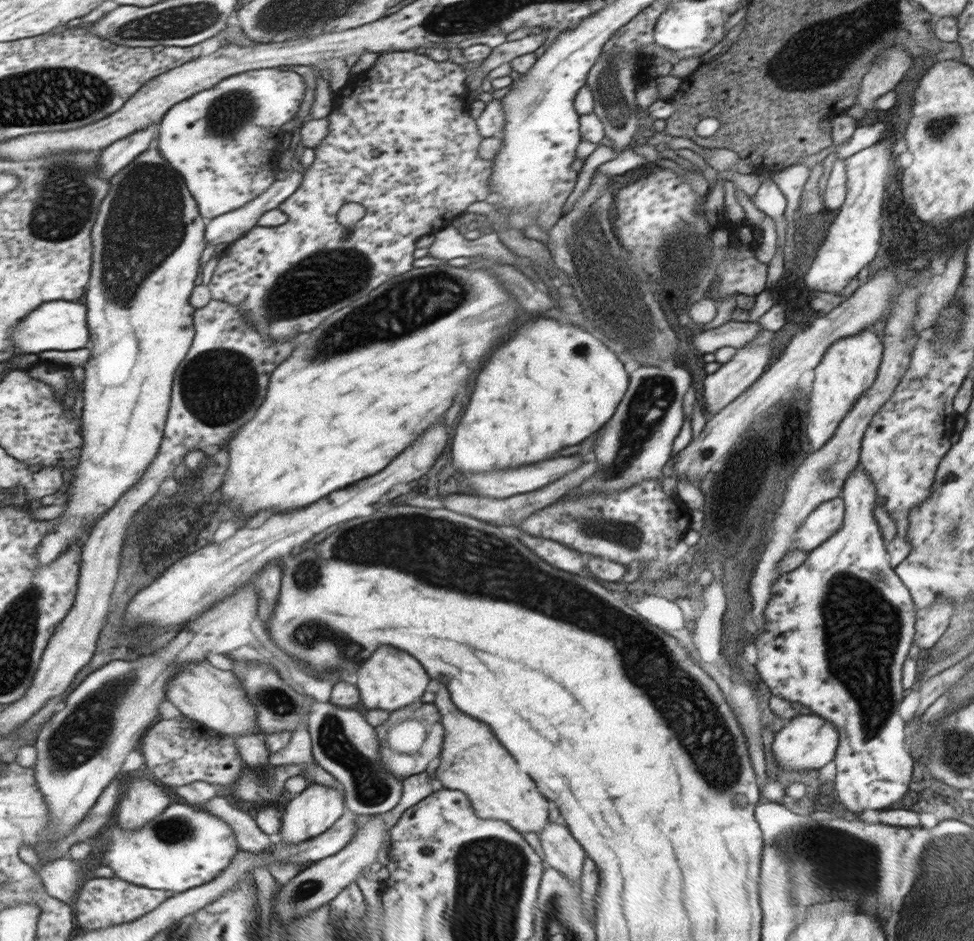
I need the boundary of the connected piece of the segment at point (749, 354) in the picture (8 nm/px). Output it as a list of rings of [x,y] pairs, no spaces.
[[[770,344],[742,347],[737,350],[730,362],[722,364],[717,372],[706,376],[704,402],[708,420],[729,406],[764,374],[770,362],[770,354]]]

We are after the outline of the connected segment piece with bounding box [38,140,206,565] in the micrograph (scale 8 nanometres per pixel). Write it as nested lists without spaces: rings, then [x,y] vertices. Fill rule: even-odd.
[[[157,140],[120,172],[122,174],[110,180],[110,198],[102,202],[98,226],[94,226],[94,282],[90,282],[90,290],[87,290],[90,294],[86,294],[94,342],[86,346],[90,359],[83,367],[83,449],[78,465],[71,472],[74,477],[69,479],[71,487],[66,494],[70,497],[65,502],[68,507],[55,518],[57,524],[38,548],[41,565],[49,565],[61,556],[85,533],[86,527],[94,526],[148,472],[163,441],[162,430],[165,430],[168,408],[171,408],[174,375],[194,339],[194,307],[188,298],[196,286],[194,280],[200,274],[200,256],[206,248],[204,218],[184,178],[162,156]]]

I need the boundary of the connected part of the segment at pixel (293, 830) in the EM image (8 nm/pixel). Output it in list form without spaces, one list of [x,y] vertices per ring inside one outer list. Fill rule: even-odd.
[[[310,784],[302,792],[298,793],[282,813],[282,828],[280,828],[279,839],[284,844],[300,844],[314,836],[326,833],[330,827],[344,814],[345,794],[338,792],[336,788],[321,784]]]

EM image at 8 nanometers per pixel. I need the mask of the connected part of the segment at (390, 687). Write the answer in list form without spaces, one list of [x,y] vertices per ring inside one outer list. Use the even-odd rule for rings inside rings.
[[[388,646],[378,648],[358,670],[358,684],[362,704],[368,710],[387,710],[394,712],[420,700],[422,694],[428,690],[428,674],[426,670],[414,660],[410,654],[402,650],[394,650]]]

